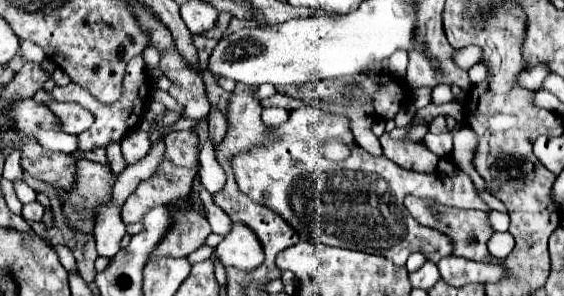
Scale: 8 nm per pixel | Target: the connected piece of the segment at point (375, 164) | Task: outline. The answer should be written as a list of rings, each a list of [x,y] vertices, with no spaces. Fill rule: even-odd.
[[[312,105],[292,111],[286,123],[270,127],[264,145],[232,155],[230,165],[240,191],[254,203],[278,213],[304,241],[382,255],[398,267],[404,267],[408,255],[414,251],[438,263],[454,249],[448,235],[424,227],[408,215],[402,203],[408,193],[430,193],[430,189],[438,189],[438,195],[444,193],[444,203],[450,203],[450,207],[490,213],[490,207],[478,195],[468,173],[416,173],[398,167],[384,155],[372,157],[354,143],[344,115],[332,115]],[[330,139],[338,139],[350,147],[350,157],[344,163],[332,163],[320,155],[320,145]]]

